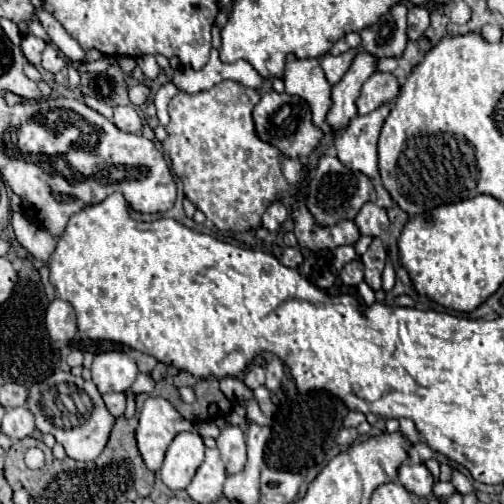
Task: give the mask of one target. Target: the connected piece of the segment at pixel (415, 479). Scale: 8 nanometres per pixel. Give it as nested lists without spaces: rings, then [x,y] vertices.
[[[405,463],[399,467],[397,483],[401,487],[405,487],[409,493],[415,493],[419,497],[429,497],[431,489],[435,485],[435,481],[425,465],[413,465],[413,463]]]

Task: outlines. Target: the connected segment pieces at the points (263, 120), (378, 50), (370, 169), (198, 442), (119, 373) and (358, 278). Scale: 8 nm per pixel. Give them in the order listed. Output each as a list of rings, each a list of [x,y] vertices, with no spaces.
[[[273,89],[263,93],[263,99],[253,111],[253,121],[259,137],[281,149],[287,157],[309,157],[309,153],[317,147],[319,139],[323,137],[323,131],[311,121],[311,109],[305,99],[291,97],[287,93],[277,93]]]
[[[391,7],[375,25],[361,31],[361,49],[375,59],[401,57],[407,45],[407,7]]]
[[[393,101],[381,105],[369,115],[357,115],[349,127],[337,139],[337,157],[339,161],[351,169],[361,171],[367,177],[377,177],[377,139],[381,127],[393,109]]]
[[[179,433],[167,453],[161,467],[161,479],[169,489],[185,489],[205,459],[205,445],[199,433]]]
[[[123,351],[103,352],[95,355],[91,375],[99,393],[111,393],[111,391],[123,393],[135,381],[137,365]]]
[[[359,259],[347,263],[347,265],[341,269],[339,277],[341,277],[343,285],[347,285],[347,287],[357,287],[357,285],[363,281],[363,263],[361,263]]]

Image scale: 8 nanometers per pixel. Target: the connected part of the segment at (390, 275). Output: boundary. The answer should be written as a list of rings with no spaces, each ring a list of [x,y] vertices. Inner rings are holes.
[[[389,255],[386,260],[386,265],[382,273],[382,289],[385,292],[390,291],[396,282],[396,273],[390,262]]]

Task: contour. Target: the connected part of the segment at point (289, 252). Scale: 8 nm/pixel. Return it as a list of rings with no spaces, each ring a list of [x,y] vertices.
[[[287,247],[287,249],[283,251],[283,255],[281,255],[281,263],[287,265],[287,267],[297,269],[297,267],[303,263],[303,255],[301,255],[301,251],[295,249],[295,247]]]

